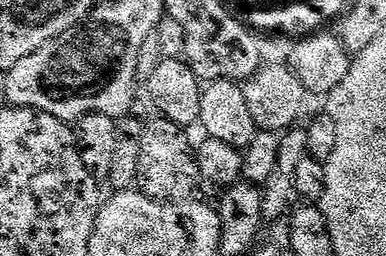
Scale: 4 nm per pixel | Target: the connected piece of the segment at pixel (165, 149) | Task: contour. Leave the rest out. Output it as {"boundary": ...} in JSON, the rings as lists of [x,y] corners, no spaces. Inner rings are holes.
{"boundary":[[[156,115],[153,121],[144,129],[140,137],[140,154],[136,157],[136,181],[139,192],[153,197],[156,201],[186,201],[193,196],[192,193],[198,189],[199,167],[197,165],[197,154],[194,145],[188,142],[188,137],[181,126],[176,125],[170,119]]]}

